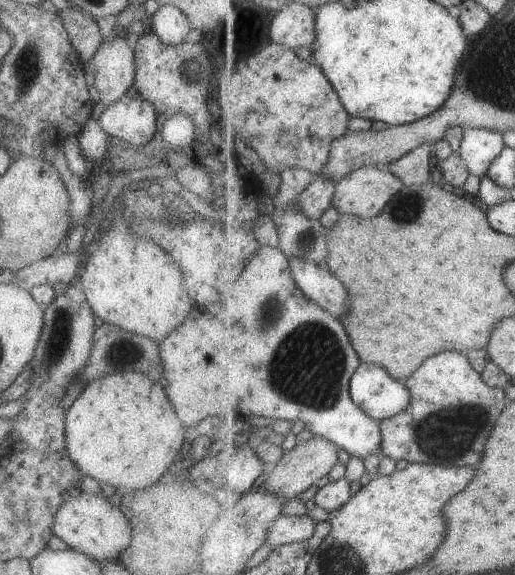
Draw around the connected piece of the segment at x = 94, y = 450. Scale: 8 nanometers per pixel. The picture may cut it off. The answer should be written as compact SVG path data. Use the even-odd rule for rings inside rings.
M121 371L87 383L65 411L63 428L65 452L79 471L120 491L152 487L168 471L176 456L186 452L185 426L178 419L163 387L140 372Z

